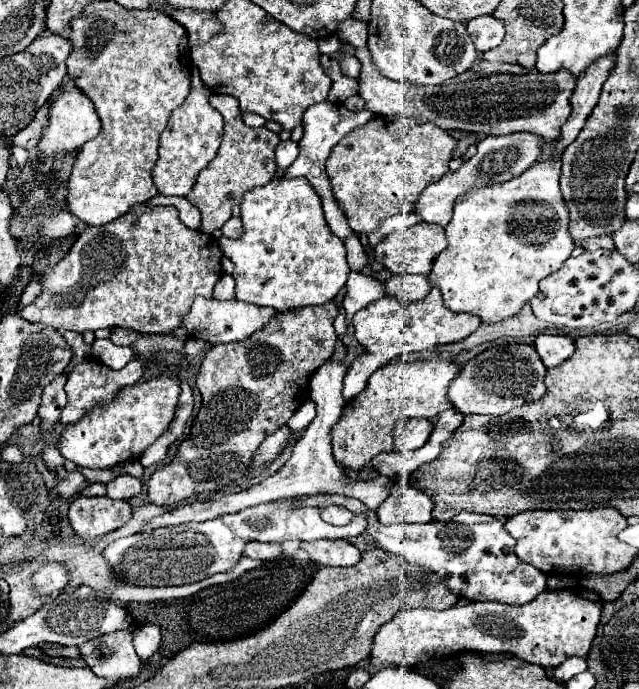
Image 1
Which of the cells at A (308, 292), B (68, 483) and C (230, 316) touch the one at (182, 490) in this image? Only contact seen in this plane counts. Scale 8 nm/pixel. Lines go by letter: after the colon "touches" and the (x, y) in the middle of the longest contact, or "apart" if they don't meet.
A: touches (305, 305)
B: apart
C: touches (248, 335)

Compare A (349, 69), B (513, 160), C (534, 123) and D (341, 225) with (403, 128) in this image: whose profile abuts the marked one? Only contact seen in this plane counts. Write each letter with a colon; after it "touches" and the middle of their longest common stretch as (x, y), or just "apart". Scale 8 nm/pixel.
A: apart
B: touches (426, 187)
C: touches (415, 117)
D: touches (329, 179)

